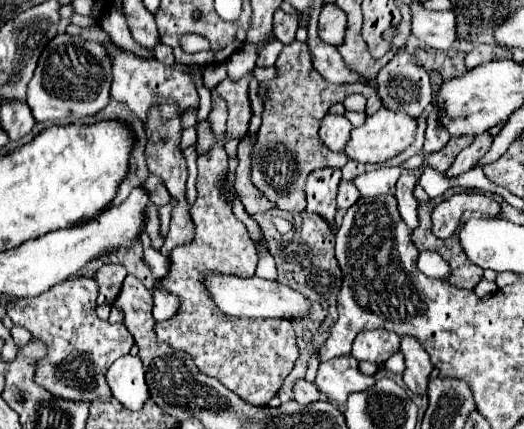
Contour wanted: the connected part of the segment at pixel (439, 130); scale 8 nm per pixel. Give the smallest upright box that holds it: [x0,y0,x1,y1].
[423,101,449,153]

